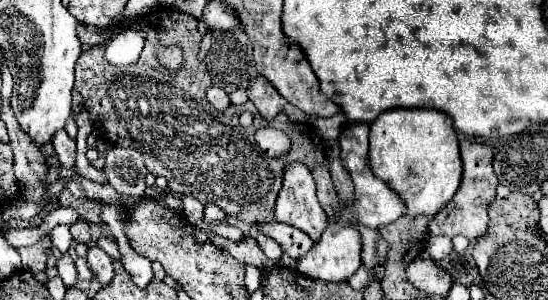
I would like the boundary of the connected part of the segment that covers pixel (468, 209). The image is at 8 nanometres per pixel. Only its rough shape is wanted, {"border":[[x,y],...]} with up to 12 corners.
{"border":[[461,139],[463,181],[431,235],[487,233],[499,185],[493,145]]}

